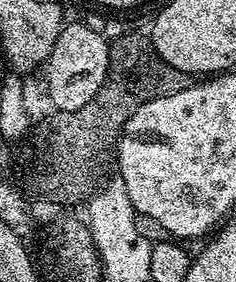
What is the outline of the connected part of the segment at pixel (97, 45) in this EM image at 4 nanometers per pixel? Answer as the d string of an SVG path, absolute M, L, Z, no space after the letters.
M86 24L83 27L63 27L56 38L56 46L52 46L52 54L44 65L46 92L57 111L75 112L96 98L96 90L103 84L103 71L107 69L103 43L104 38Z

